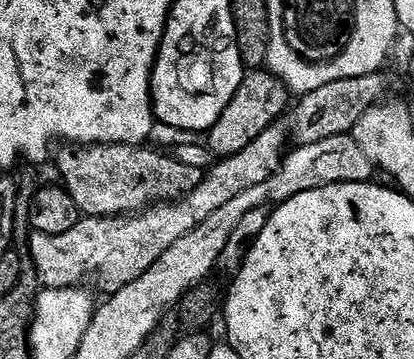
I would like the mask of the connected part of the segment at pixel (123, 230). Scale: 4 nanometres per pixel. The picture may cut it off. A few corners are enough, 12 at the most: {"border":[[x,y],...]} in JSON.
{"border":[[283,122],[191,191],[31,233],[43,288],[120,292],[177,238],[277,174]]}

